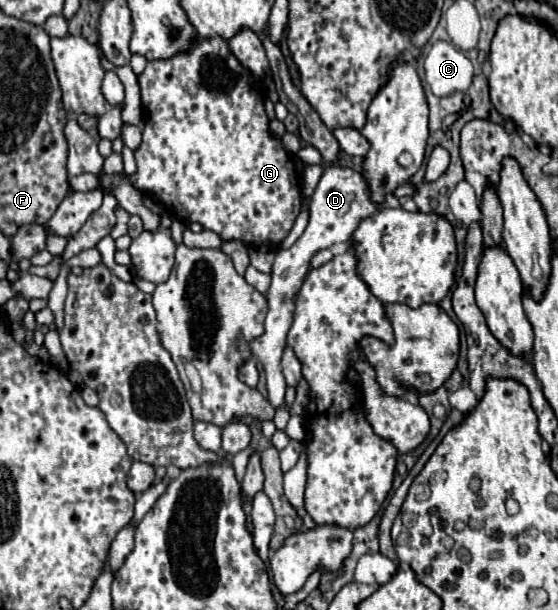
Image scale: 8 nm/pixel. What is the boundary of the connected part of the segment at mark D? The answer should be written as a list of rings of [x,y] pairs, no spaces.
[[[331,165],[329,169],[323,171],[323,177],[313,193],[311,205],[309,205],[309,225],[305,229],[305,233],[297,239],[297,243],[291,249],[281,249],[275,255],[275,263],[273,263],[273,281],[267,293],[267,301],[269,301],[269,313],[265,319],[265,333],[255,337],[249,343],[249,349],[257,361],[263,363],[265,367],[265,377],[267,377],[267,399],[275,409],[285,409],[285,377],[281,373],[281,353],[285,347],[285,339],[287,339],[287,331],[289,325],[293,323],[293,313],[295,313],[295,297],[309,273],[309,265],[311,259],[315,257],[317,251],[331,247],[333,243],[339,241],[349,241],[353,229],[359,225],[361,219],[373,215],[375,211],[379,211],[381,205],[375,203],[371,199],[369,193],[369,185],[365,181],[365,177],[353,169],[347,167],[339,167],[339,165]]]

